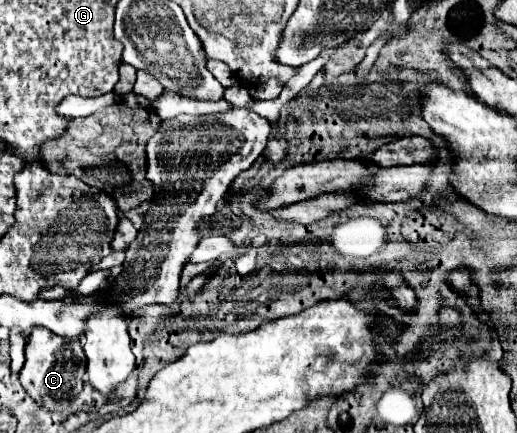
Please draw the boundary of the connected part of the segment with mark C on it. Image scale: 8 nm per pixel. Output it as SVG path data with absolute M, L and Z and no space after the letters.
M35 326L25 346L25 366L21 370L21 382L29 396L45 410L65 410L83 388L87 358L77 338L63 338L43 326Z

